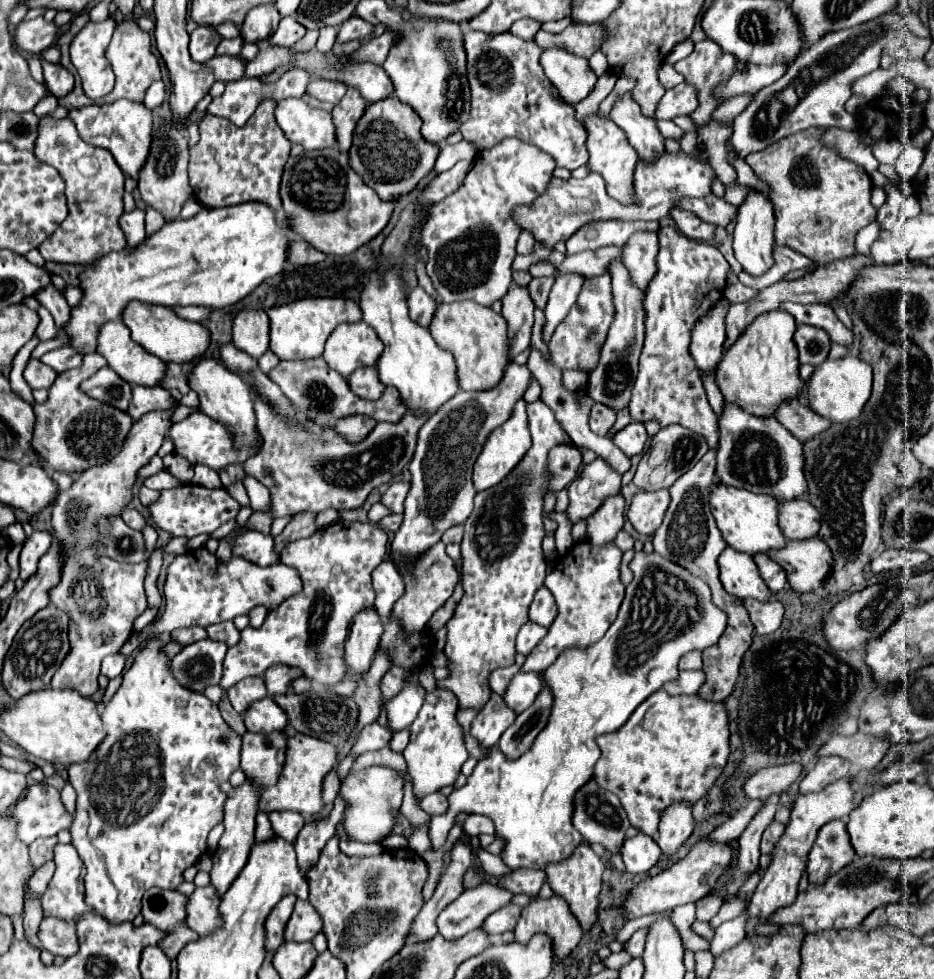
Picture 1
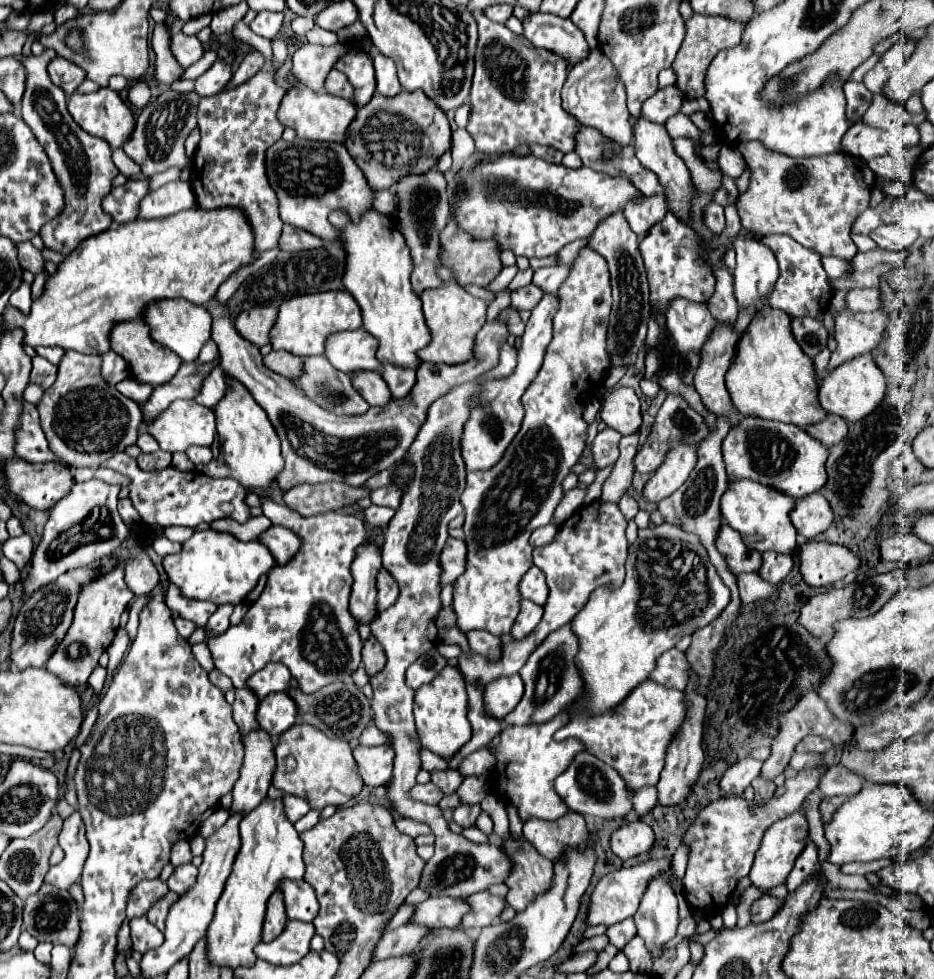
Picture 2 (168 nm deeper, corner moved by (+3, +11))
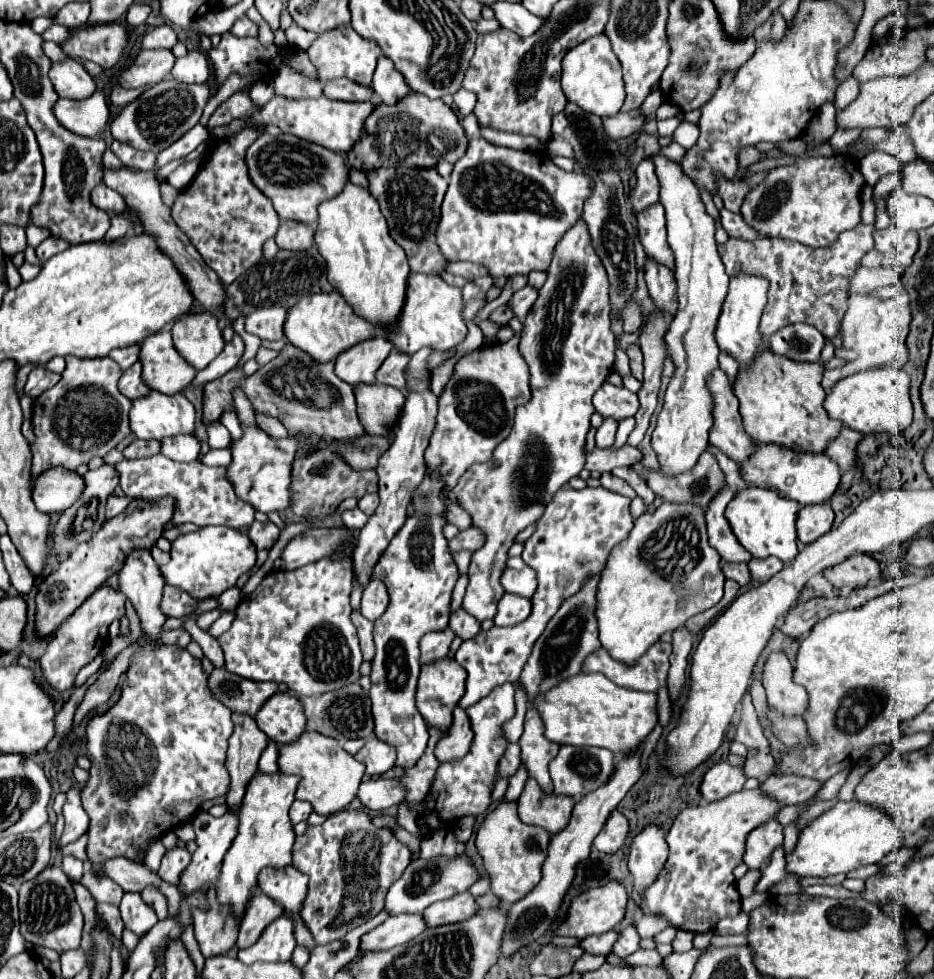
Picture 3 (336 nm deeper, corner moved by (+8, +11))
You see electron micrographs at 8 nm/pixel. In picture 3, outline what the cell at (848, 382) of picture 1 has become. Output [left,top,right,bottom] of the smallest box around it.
[824,367,912,433]

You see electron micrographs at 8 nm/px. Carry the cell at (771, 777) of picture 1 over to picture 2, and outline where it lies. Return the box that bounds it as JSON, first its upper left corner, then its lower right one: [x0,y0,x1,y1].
[719,757,763,795]

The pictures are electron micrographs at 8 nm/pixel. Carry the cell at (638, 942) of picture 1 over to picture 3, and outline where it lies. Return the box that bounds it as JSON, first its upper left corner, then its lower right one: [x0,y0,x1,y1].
[578,931,618,955]

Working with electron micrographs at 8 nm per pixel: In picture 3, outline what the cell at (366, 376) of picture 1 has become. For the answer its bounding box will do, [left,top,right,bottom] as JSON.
[354,385,404,435]

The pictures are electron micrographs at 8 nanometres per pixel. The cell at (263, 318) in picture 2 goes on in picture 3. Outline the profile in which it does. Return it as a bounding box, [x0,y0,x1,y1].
[246,307,288,341]

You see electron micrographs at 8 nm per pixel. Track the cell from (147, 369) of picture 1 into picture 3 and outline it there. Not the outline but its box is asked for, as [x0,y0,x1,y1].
[140,327,196,395]

